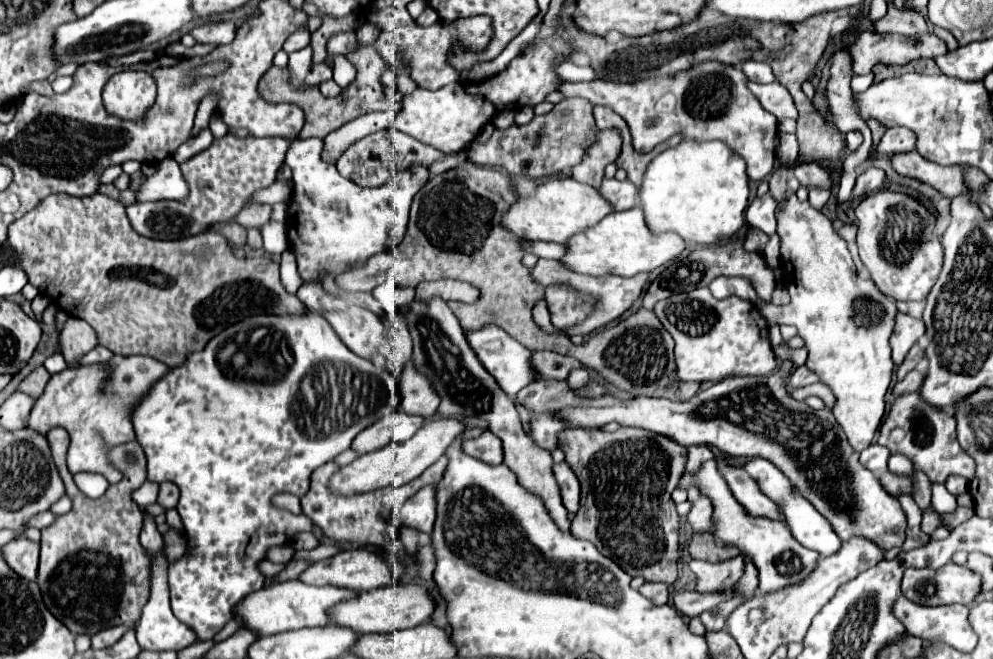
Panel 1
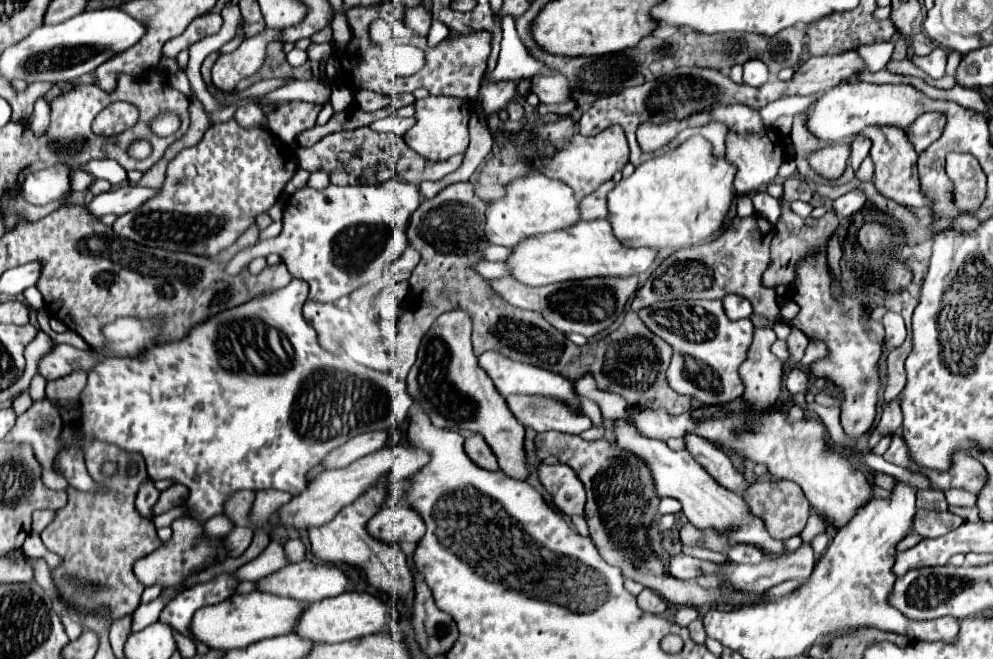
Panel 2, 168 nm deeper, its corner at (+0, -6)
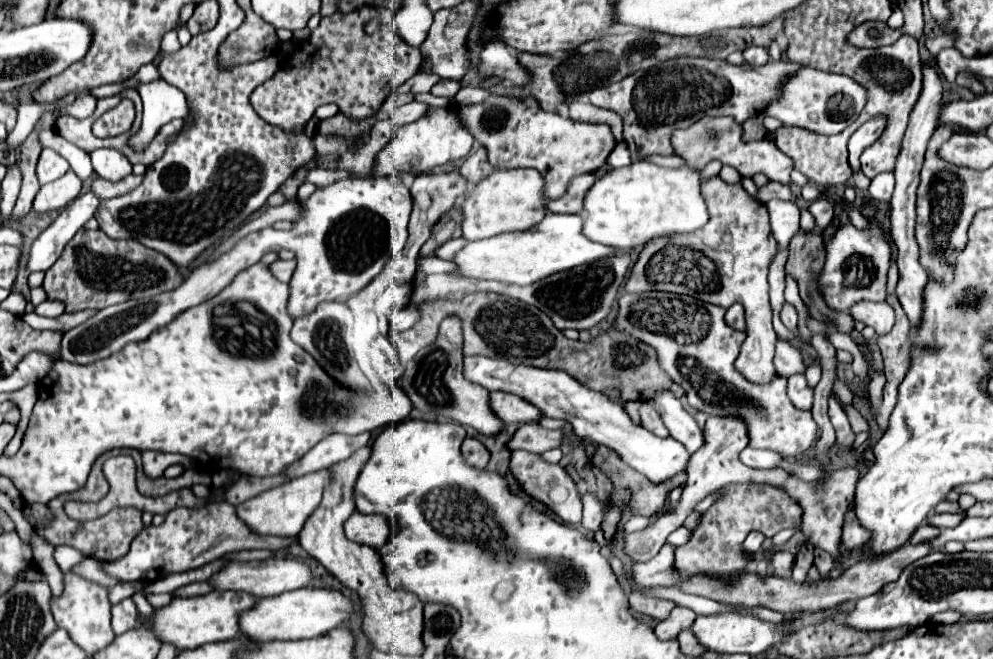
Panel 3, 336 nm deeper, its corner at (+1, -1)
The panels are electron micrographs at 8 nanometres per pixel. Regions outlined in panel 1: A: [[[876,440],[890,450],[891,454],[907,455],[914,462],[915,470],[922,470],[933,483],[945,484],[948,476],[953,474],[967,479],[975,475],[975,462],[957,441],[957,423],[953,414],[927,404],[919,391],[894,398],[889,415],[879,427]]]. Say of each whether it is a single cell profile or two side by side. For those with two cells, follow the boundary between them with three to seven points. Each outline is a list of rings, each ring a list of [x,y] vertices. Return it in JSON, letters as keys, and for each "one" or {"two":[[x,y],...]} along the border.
{"A":"one"}

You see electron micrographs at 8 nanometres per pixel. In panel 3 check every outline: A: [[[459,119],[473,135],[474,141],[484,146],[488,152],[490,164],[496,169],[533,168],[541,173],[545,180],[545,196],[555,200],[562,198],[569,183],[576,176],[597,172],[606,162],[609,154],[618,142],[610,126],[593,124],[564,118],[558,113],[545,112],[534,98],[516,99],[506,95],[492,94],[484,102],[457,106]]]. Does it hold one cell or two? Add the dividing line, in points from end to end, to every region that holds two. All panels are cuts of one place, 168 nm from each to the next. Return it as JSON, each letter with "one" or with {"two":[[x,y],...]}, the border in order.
{"A":"one"}

